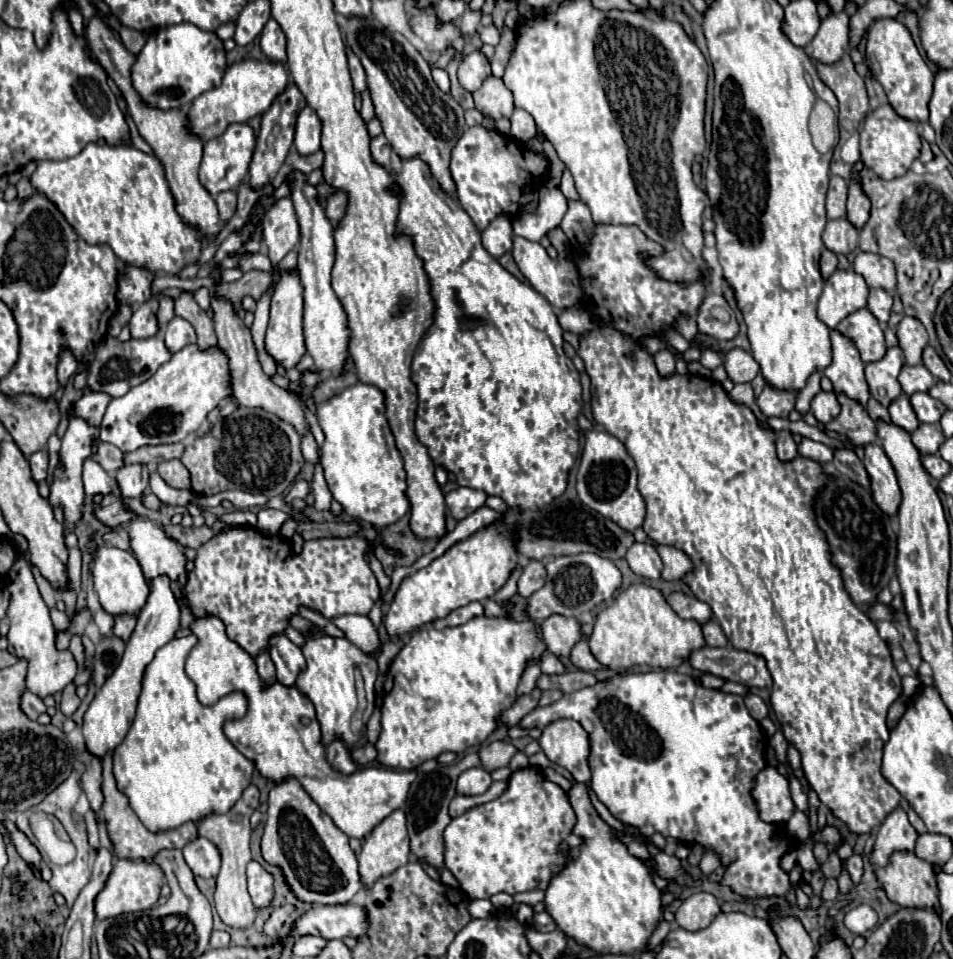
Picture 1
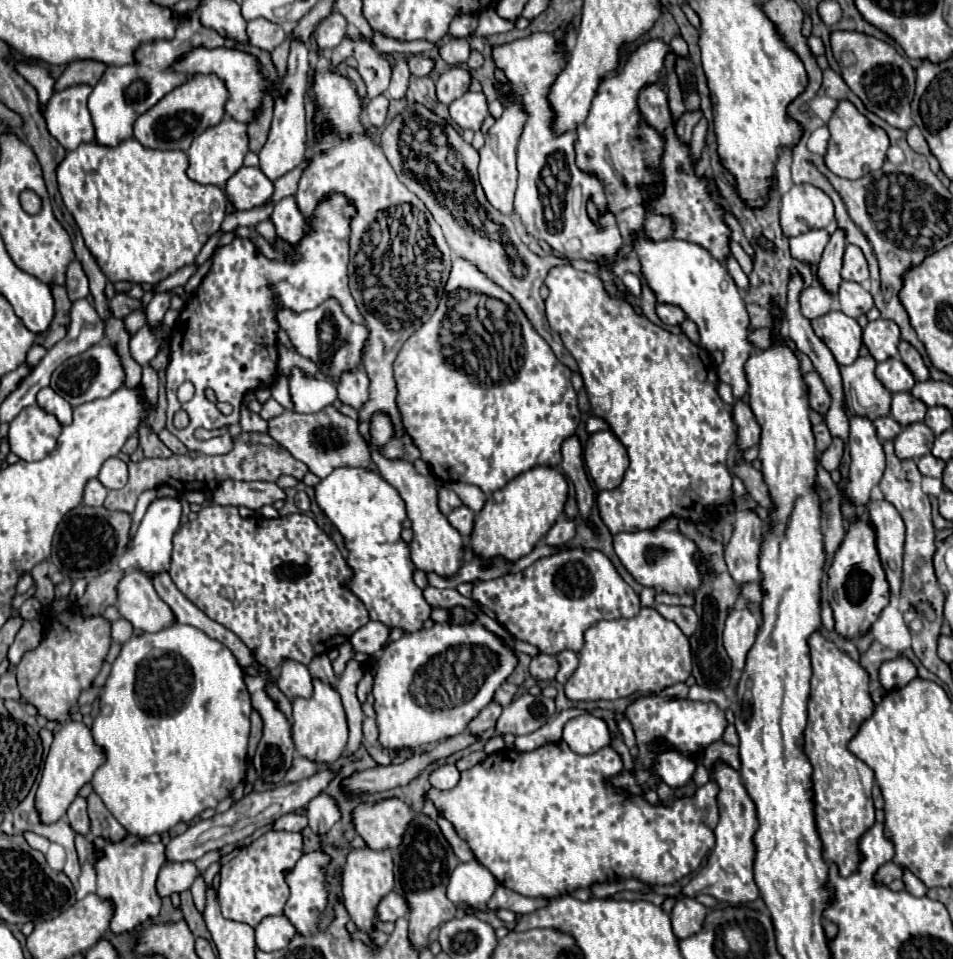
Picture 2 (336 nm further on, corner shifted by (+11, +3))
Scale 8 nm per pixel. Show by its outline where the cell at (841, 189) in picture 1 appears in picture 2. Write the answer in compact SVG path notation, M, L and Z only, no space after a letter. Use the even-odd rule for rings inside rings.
M810 183L792 185L788 193L782 195L780 225L784 235L794 237L810 229L828 227L834 219L832 199L818 187Z

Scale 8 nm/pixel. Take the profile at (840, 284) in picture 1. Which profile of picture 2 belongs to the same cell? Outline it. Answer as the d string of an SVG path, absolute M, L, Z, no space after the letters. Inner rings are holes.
M822 285L806 287L802 291L802 315L810 321L826 315L832 309L832 299L834 299L834 295L830 291L826 291Z

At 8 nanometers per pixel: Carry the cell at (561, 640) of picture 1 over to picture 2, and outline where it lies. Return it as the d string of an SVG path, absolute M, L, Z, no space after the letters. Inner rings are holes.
M560 651L558 655L556 655L556 659L558 659L558 663L560 663L560 669L558 669L558 673L556 673L556 681L558 683L566 683L568 681L568 677L574 673L574 669L578 667L578 655L574 653L574 651Z

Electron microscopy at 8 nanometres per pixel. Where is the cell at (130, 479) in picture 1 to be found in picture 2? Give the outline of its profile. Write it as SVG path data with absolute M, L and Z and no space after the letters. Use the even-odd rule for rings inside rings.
M110 457L110 461L106 461L106 465L102 465L98 479L106 489L122 489L128 481L128 467L122 459Z

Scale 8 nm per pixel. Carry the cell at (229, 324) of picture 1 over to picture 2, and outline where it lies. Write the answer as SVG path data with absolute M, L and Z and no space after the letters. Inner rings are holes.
M332 405L318 413L312 413L310 417L294 411L272 417L268 419L268 433L298 461L306 463L308 469L320 479L328 477L338 465L370 465L374 469L370 461L370 451L366 449L366 441L362 441L362 435L356 433L356 421L338 413L338 409Z

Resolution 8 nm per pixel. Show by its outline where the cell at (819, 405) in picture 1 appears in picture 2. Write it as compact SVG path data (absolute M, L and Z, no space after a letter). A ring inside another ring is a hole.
M816 371L812 373L806 373L806 383L810 387L810 393L808 393L808 399L810 399L810 407L820 413L820 415L826 415L828 409L830 409L830 403L832 403L832 397L826 389L826 385L822 383L820 375Z

